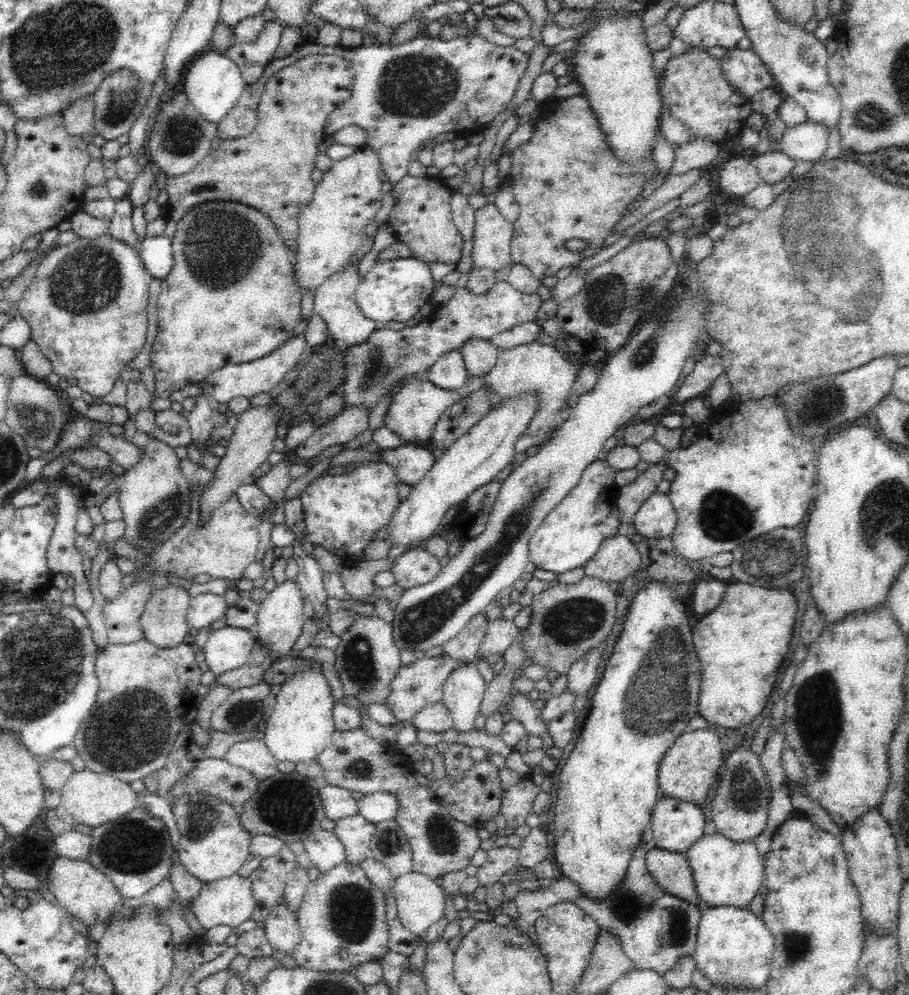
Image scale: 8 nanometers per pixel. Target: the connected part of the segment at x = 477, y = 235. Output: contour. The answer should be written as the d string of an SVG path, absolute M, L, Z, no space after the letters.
M486 203L476 210L472 269L476 267L497 271L511 265L513 232L513 224L504 218L494 203Z

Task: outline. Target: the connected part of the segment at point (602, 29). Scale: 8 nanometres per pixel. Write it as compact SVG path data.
M640 15L630 17L614 17L611 20L602 19L595 24L594 29L588 30L574 46L575 53L566 58L574 66L577 82L582 83L584 92L582 96L590 99L590 107L598 116L600 127L606 133L606 141L618 159L628 163L639 161L646 155L653 154L653 140L656 127L660 123L661 96L659 93L659 80L653 69L653 53L646 44L644 28L641 27Z

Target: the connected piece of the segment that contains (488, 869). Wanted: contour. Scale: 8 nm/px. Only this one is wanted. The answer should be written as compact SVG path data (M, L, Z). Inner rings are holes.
M507 846L493 847L487 850L486 861L479 866L476 873L480 886L488 886L499 882L499 878L509 874L510 869L519 864L518 849Z

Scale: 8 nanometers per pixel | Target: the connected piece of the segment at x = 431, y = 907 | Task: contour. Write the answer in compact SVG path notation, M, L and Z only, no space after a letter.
M409 872L394 880L394 897L396 897L397 912L403 928L414 935L422 936L427 929L439 923L445 917L445 892L435 879L417 872Z

